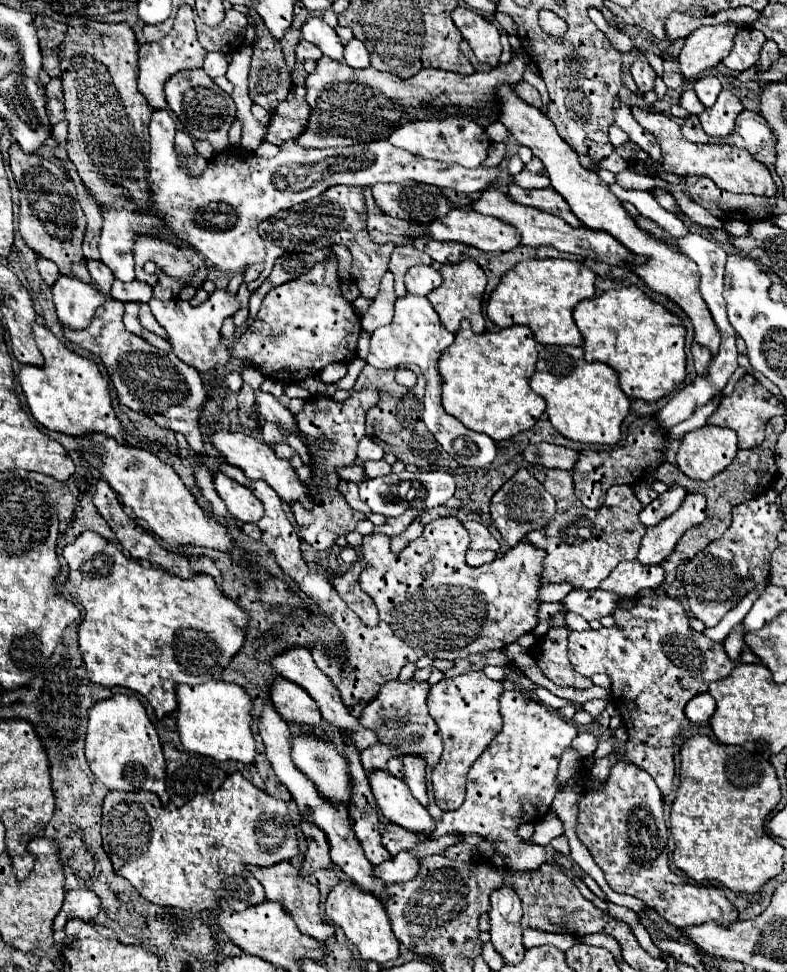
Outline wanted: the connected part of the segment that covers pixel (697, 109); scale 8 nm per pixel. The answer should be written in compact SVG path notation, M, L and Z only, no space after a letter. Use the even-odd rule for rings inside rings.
M685 90L679 98L679 106L685 108L687 112L691 112L691 114L701 114L701 110L705 110L705 106L701 106L695 90Z

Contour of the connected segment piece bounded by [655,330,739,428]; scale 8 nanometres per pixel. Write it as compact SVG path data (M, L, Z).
M727 330L727 332L723 334L723 342L721 342L721 346L719 346L719 352L711 358L711 362L709 362L709 366L707 366L707 376L697 376L689 386L681 388L681 390L667 402L667 406L663 406L663 408L659 410L659 414L655 416L657 422L659 422L661 426L665 426L665 428L671 428L671 426L675 426L675 424L687 420L687 418L693 414L695 408L703 406L707 400L711 400L713 396L717 396L717 394L723 392L723 388L725 388L729 376L737 370L737 366L739 366L739 364L737 364L735 332L733 332L733 330Z

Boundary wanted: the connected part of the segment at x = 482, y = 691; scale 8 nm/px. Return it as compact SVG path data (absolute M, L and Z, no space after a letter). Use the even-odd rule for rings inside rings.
M469 672L457 678L445 678L431 686L429 714L437 722L443 734L443 756L433 770L435 802L441 808L441 792L463 792L471 764L483 754L489 742L501 732L503 720L499 712L499 698L503 694L503 682L487 678L483 672Z

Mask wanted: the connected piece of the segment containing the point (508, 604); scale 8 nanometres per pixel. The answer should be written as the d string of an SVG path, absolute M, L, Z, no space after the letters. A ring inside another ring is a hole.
M221 464L221 472L249 488L263 502L265 516L257 522L263 532L261 540L275 552L283 572L295 580L295 584L321 608L325 616L335 622L341 632L349 666L355 670L341 670L341 664L333 664L333 658L323 652L311 654L319 670L323 670L341 692L341 700L347 708L371 702L377 696L377 690L381 690L385 682L397 678L399 670L409 662L417 662L423 656L457 660L473 652L499 650L513 644L519 636L533 632L539 624L539 588L545 550L535 548L529 542L519 542L501 558L479 568L469 568L465 564L469 532L459 518L449 516L425 524L423 534L399 554L391 552L389 538L385 534L369 534L363 538L361 552L369 566L361 572L359 584L361 590L373 598L379 610L377 628L369 628L345 606L329 582L329 574L309 568L301 558L295 528L287 520L283 504L273 488L265 482L245 478L243 470L231 464ZM467 642L477 642L477 648Z

